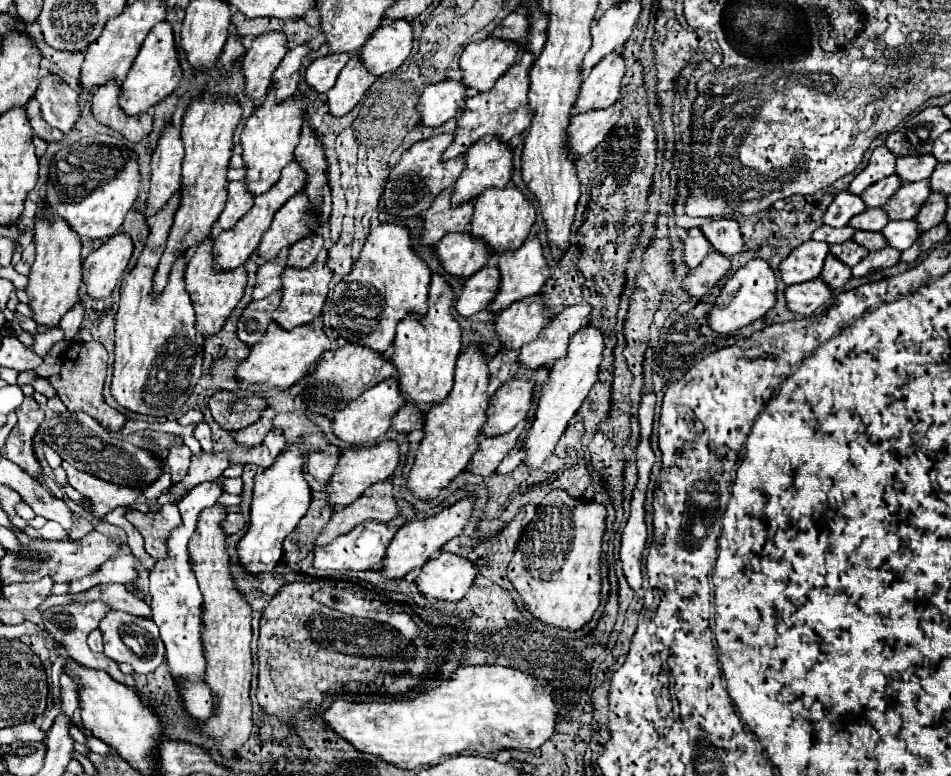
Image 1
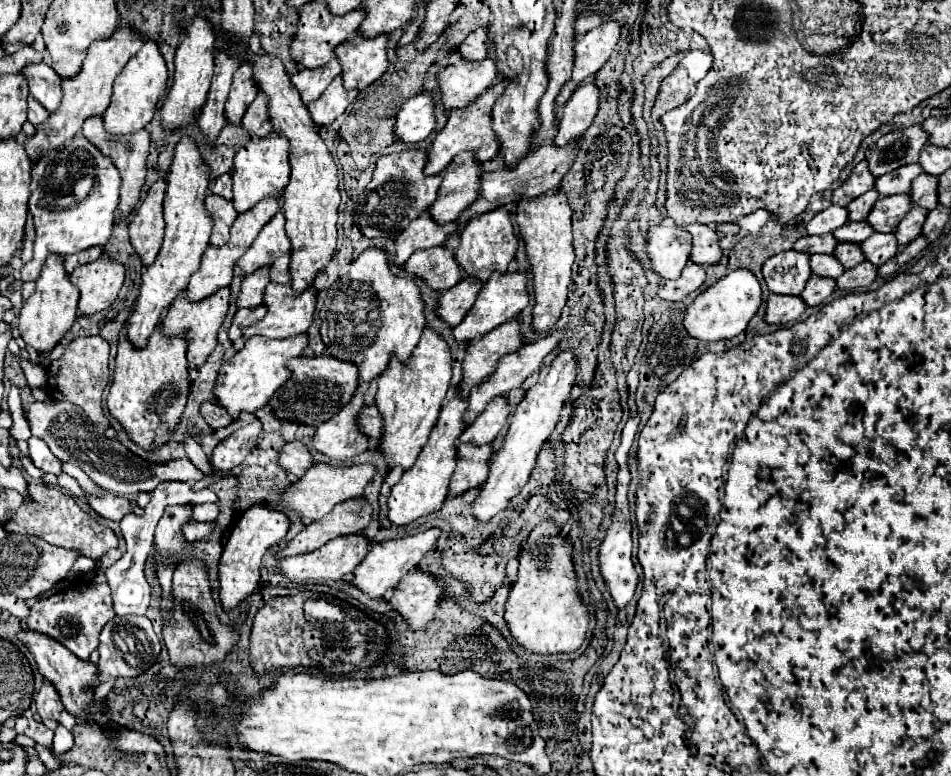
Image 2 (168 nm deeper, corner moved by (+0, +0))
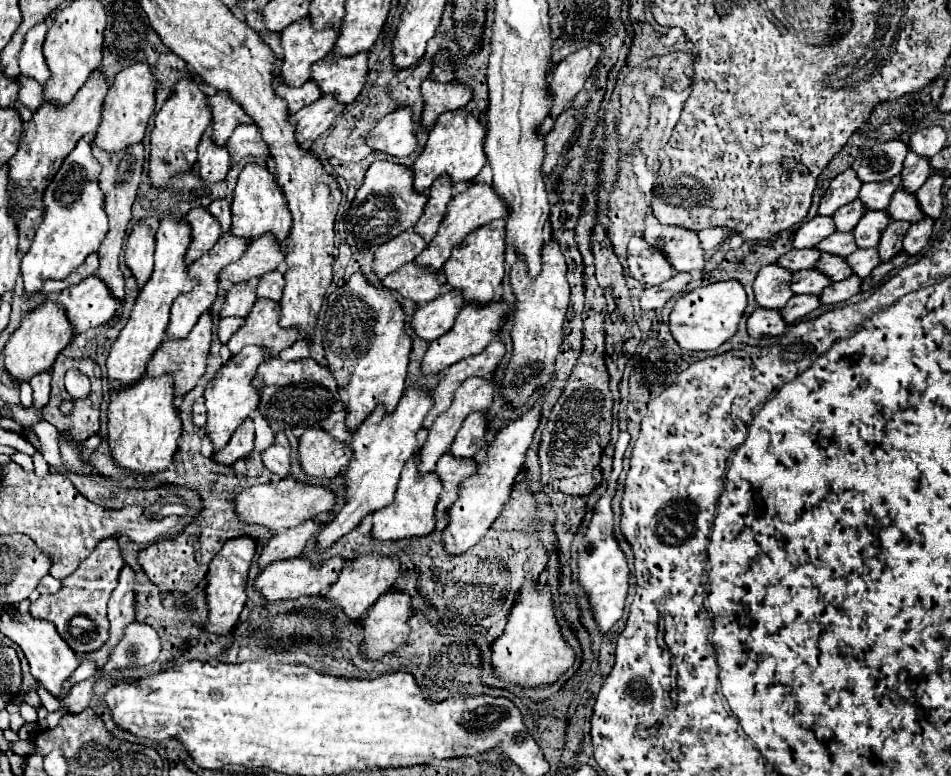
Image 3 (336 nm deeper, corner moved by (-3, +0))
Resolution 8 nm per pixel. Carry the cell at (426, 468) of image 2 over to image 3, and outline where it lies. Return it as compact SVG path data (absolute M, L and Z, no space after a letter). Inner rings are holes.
M413 454L405 466L403 466L403 476L399 482L399 488L395 492L395 500L377 510L373 514L373 534L379 540L397 540L397 538L409 538L409 536L425 536L435 530L435 506L439 500L439 494L443 490L441 478L435 472L421 474L419 472L419 454Z

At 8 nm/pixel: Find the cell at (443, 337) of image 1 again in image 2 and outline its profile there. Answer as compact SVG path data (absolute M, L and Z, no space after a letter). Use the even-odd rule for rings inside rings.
M424 328L418 346L406 364L400 364L394 356L388 370L378 378L376 408L382 416L384 432L378 444L378 452L384 454L388 470L412 468L422 446L428 440L432 426L438 420L442 400L450 388L452 356L448 344L430 328Z

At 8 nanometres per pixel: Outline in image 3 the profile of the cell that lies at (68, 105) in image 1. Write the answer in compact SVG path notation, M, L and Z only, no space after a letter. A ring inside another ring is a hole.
M39 24L35 28L31 28L25 36L25 44L19 52L19 68L21 74L27 78L33 78L35 82L39 82L41 86L47 84L51 72L47 68L45 56L43 56L43 42L45 42L45 34L47 34L47 26Z

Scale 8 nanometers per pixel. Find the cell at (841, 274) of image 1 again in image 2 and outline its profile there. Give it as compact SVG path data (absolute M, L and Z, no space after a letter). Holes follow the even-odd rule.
M812 276L804 288L804 292L800 294L800 298L804 300L804 304L808 308L814 308L818 304L822 304L836 288L836 282L834 280L828 280L828 278L816 278Z

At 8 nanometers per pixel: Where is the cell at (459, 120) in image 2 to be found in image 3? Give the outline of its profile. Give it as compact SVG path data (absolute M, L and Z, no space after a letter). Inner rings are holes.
M459 108L453 112L445 112L437 118L435 126L429 132L429 140L421 156L415 160L415 188L417 192L423 192L431 188L431 184L441 176L449 174L455 182L461 180L473 180L479 170L487 164L487 154L483 150L483 140L487 134L487 124L481 116L475 116L467 108Z

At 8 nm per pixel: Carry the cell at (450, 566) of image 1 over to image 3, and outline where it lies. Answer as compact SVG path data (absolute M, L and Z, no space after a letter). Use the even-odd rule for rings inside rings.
M389 590L369 608L363 616L365 638L363 650L369 658L381 658L387 652L395 652L409 640L409 618L413 606L407 592Z

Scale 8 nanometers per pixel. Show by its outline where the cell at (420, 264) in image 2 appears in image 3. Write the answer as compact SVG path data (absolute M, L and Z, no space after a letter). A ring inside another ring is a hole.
M407 262L399 270L391 272L383 280L385 288L401 292L405 298L415 300L417 304L425 304L435 300L441 290L439 272L431 268L421 268L417 262Z

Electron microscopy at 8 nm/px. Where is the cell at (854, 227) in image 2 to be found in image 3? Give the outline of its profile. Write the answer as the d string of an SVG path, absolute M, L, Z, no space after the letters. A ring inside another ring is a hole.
M833 232L831 236L827 236L827 240L819 242L817 248L821 252L831 252L837 256L849 256L851 252L857 250L857 244L855 244L853 232Z

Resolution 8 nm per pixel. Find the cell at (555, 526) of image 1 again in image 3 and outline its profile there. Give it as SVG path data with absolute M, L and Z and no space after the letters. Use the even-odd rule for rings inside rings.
M527 580L517 594L503 634L493 642L493 668L505 682L523 686L551 684L573 666L575 650L563 638L557 614L549 584Z

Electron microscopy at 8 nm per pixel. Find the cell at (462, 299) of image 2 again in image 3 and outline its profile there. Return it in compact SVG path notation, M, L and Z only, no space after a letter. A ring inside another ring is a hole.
M451 290L423 306L413 314L411 326L415 328L417 336L421 336L427 342L433 342L435 338L443 336L453 328L455 316L461 312L465 306L463 294L459 290Z

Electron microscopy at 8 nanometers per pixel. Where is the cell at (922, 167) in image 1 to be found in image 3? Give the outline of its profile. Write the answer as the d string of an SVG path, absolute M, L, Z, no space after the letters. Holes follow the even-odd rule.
M895 176L895 180L885 180L885 182L869 182L863 184L861 192L859 192L859 200L863 200L865 208L869 210L885 210L887 204L891 202L891 196L895 194L895 190L899 190L903 184L901 176Z

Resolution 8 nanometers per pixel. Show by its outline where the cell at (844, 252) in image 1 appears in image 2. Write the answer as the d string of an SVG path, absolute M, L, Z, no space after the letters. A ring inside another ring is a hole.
M812 254L810 256L812 264L812 274L822 276L822 278L838 278L844 272L844 266L834 258L834 256L824 256L824 254Z

